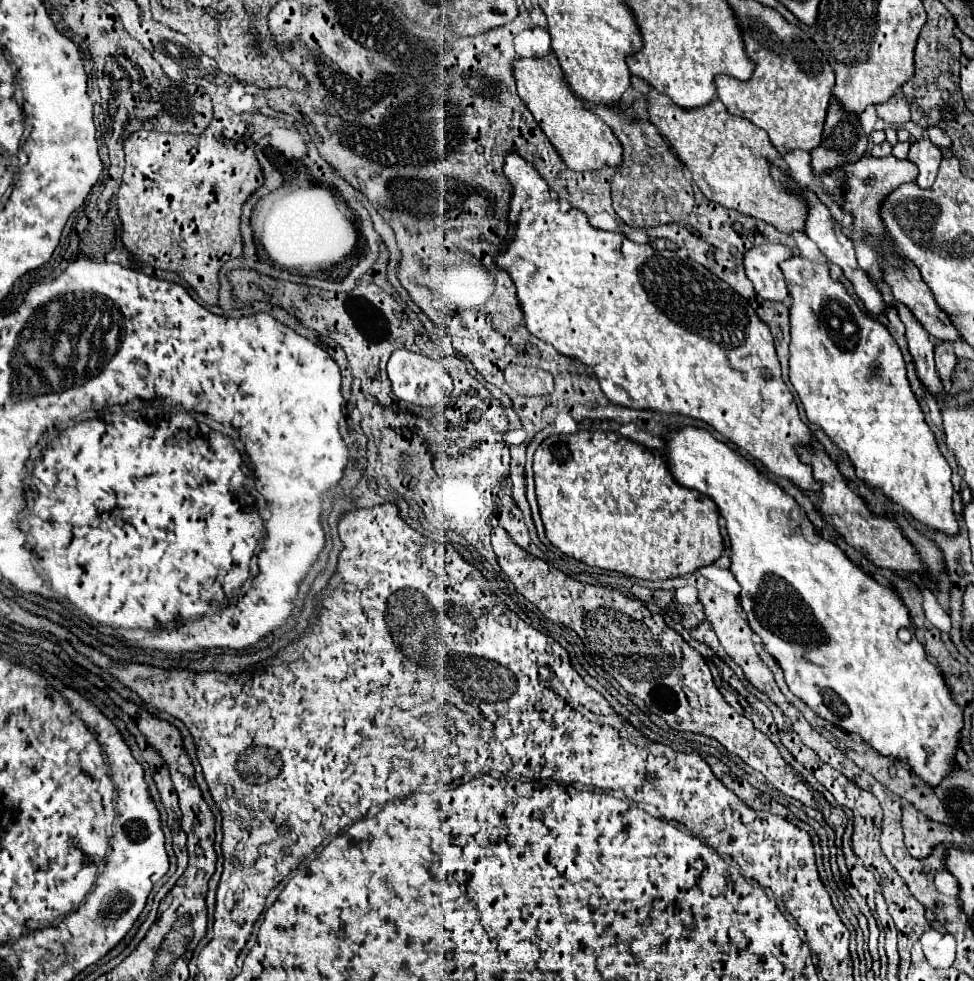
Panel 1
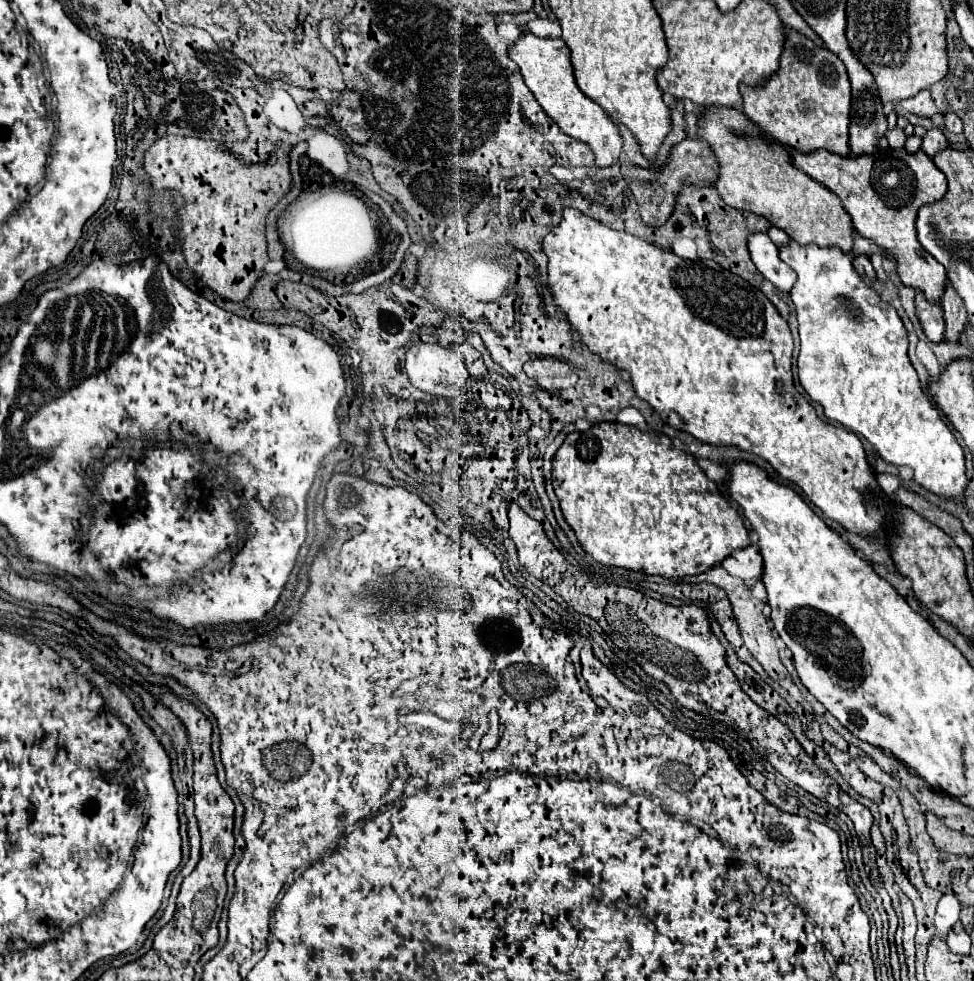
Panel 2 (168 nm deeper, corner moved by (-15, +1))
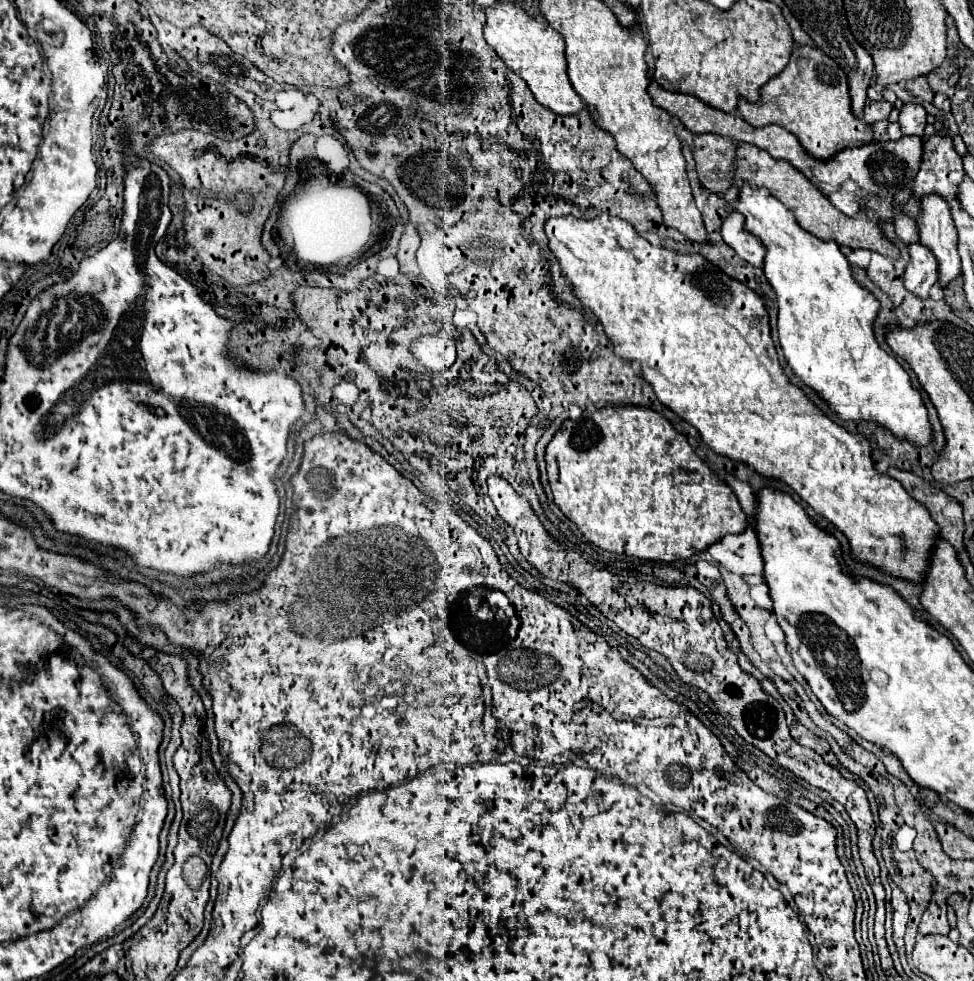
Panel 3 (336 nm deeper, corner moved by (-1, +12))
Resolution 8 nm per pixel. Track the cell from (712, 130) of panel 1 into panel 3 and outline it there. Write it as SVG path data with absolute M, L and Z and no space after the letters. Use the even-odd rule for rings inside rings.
M737 144L737 160L735 160L735 172L733 172L733 188L741 188L743 184L749 184L751 188L767 188L771 196L775 196L779 202L783 202L791 212L795 212L797 224L805 228L811 234L817 234L821 240L835 240L841 246L849 248L867 248L873 252L881 252L885 256L897 258L899 250L893 248L879 232L879 226L873 218L869 218L865 212L859 212L857 216L845 216L833 204L823 198L823 194L789 162L771 158L765 150L749 144Z

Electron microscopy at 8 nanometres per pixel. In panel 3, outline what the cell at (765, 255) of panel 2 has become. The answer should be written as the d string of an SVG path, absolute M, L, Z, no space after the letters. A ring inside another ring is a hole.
M731 212L721 226L721 236L737 252L737 256L741 256L741 260L753 264L755 268L761 268L761 260L765 260L765 248L761 248L755 236L749 236L749 232L745 232L743 222L745 216Z

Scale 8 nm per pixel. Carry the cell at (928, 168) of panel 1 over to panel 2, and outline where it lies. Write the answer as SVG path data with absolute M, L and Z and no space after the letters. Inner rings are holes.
M933 127L933 129L929 129L929 131L923 135L923 145L921 145L921 149L923 149L929 157L935 157L935 153L947 149L947 145L949 145L949 143L947 143L943 131L937 129L937 127Z

